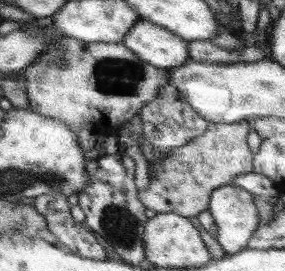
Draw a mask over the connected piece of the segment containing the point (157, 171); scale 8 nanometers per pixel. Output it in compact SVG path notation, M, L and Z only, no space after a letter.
M209 123L204 135L196 137L180 148L175 148L169 156L153 162L148 169L148 188L139 189L140 201L158 214L175 212L185 217L195 217L208 209L212 192L221 186L231 184L233 177L253 171L251 163L255 158L247 145L250 123Z

